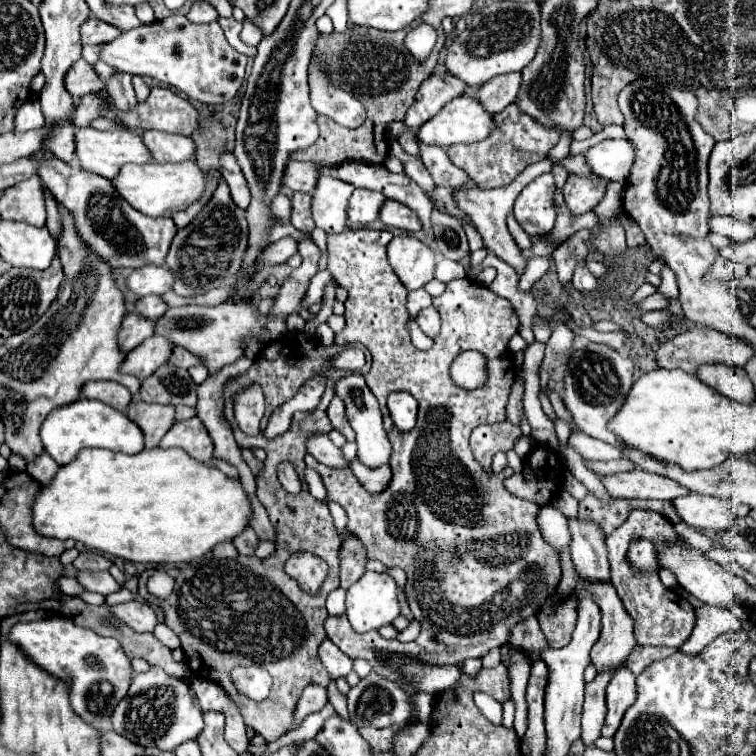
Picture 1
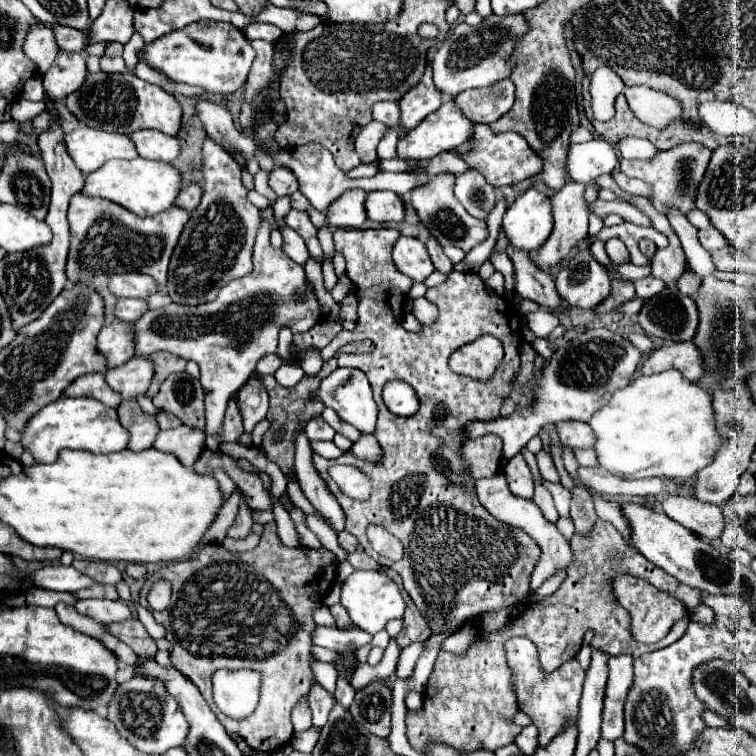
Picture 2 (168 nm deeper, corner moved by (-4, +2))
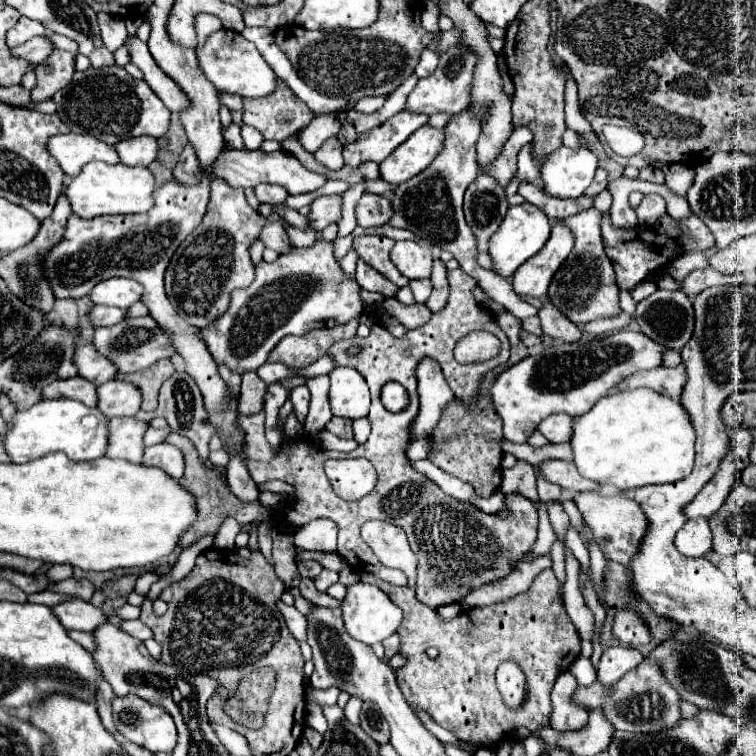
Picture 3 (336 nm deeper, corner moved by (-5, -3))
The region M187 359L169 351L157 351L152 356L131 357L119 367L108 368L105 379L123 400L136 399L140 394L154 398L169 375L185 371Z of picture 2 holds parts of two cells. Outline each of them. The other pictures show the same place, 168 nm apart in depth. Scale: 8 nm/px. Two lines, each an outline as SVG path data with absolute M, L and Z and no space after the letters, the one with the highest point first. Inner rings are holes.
M157 351L156 353L152 353L151 360L154 362L155 373L150 387L145 394L148 397L154 398L162 386L162 383L169 375L175 372L185 371L187 359L177 357L169 353L169 351Z
M135 356L119 367L108 368L105 379L114 391L120 393L123 400L136 399L148 391L154 373L151 356Z

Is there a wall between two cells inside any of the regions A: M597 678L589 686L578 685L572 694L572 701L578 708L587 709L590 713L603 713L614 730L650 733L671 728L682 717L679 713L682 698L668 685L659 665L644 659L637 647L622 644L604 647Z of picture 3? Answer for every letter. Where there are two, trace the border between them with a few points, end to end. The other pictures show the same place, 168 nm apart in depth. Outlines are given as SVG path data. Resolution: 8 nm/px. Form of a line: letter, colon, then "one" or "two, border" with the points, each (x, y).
A: two, border (643, 658), (635, 667), (611, 684), (605, 684), (598, 679)

